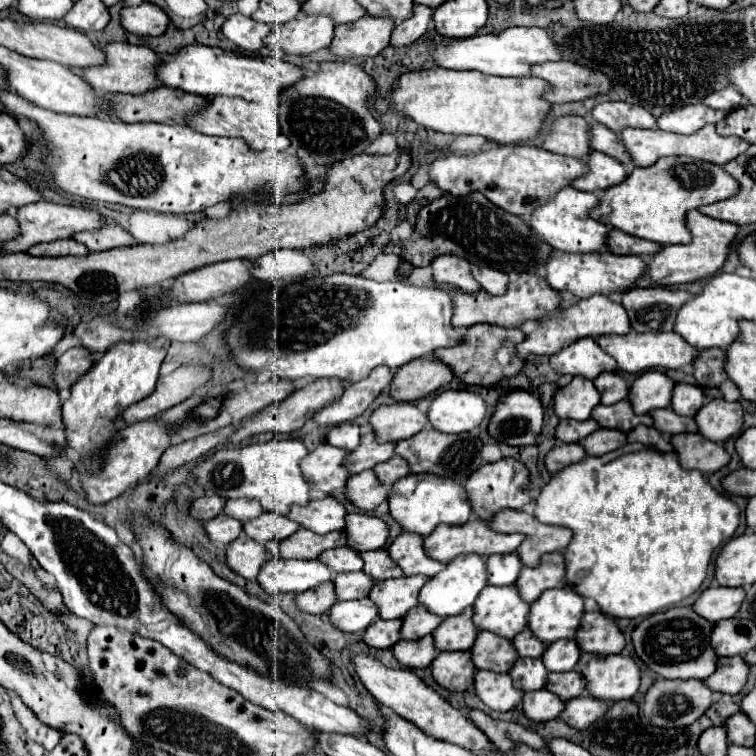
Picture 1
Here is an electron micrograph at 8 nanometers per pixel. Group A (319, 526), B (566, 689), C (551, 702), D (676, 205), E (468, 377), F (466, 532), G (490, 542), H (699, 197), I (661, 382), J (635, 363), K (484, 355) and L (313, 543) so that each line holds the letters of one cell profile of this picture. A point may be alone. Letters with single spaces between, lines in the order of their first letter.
A
B
C
D H
E K
F G
I
J
L

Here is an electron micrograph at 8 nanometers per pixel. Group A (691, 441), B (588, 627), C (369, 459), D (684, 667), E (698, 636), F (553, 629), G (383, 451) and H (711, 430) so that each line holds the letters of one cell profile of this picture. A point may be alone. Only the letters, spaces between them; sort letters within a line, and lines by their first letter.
A
B
C G
D E
F
H

